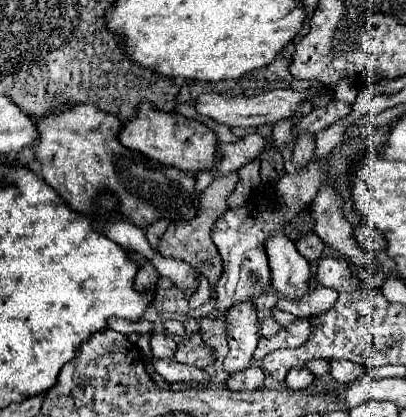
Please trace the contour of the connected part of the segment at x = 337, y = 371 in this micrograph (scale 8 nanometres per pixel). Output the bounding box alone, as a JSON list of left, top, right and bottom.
[331,362,365,384]

